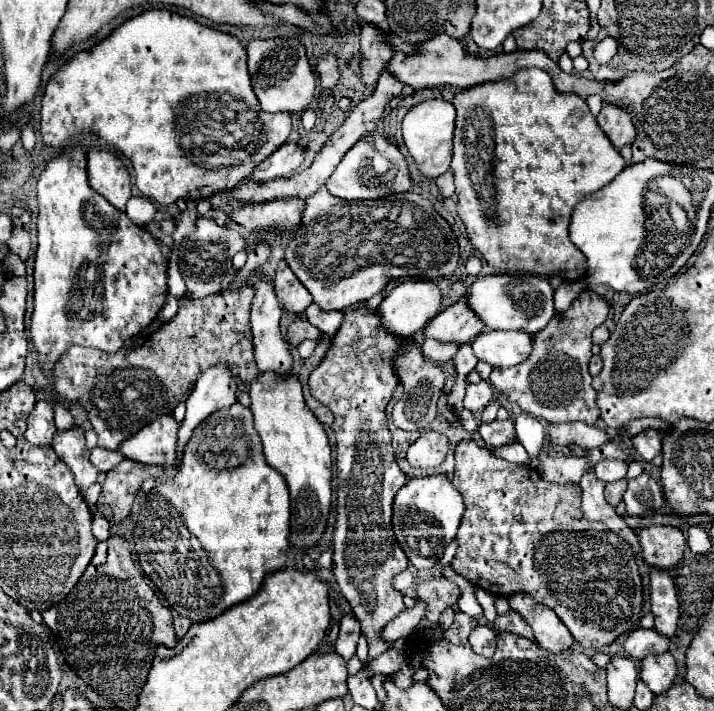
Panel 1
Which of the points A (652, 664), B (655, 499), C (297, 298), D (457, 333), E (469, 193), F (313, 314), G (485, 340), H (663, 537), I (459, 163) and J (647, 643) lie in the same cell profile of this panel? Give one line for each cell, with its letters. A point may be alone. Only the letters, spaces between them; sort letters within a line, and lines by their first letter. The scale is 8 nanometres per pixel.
A
B
C
D
E I
F
G
H
J

